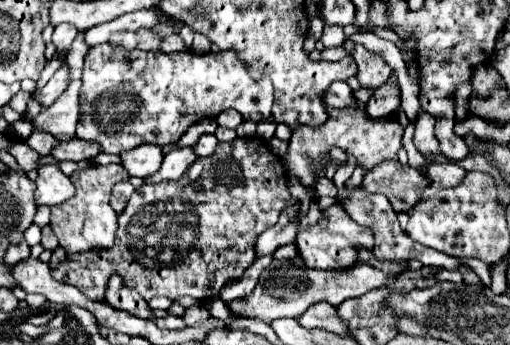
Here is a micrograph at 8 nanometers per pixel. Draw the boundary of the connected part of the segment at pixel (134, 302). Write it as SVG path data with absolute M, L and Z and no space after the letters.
M110 277L108 289L106 289L106 303L110 303L118 311L126 311L140 319L150 319L152 315L152 309L148 307L148 303L142 301L142 297L138 297L138 293L134 293L132 289L126 289L120 277Z

